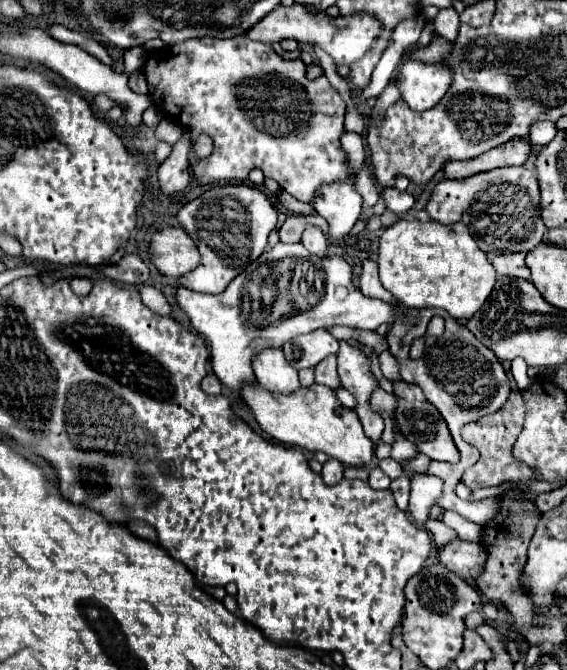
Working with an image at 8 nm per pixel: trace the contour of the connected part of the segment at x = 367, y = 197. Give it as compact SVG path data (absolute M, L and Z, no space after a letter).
M366 163L362 167L362 171L358 173L356 177L356 191L362 195L362 211L366 213L368 209L372 209L376 205L376 201L380 199L380 191L372 179L372 173L370 173L370 165Z

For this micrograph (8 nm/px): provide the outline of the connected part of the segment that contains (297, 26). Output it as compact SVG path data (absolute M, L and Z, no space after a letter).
M278 5L272 13L268 13L260 23L256 23L246 37L262 43L274 43L280 39L296 39L296 41L306 41L310 45L318 43L324 51L332 55L334 61L338 63L354 63L364 57L364 53L370 49L370 45L376 41L382 25L370 17L370 15L352 15L352 17L328 17L326 13L312 15L304 5L292 5L284 7Z

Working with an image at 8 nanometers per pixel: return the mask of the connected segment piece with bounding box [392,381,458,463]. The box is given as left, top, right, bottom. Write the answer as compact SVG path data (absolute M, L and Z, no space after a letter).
M392 381L392 387L394 387L394 395L398 399L396 411L394 411L394 429L400 431L408 441L416 443L416 447L420 447L420 453L430 457L432 461L456 463L458 461L458 449L452 443L448 427L446 427L444 419L440 419L440 413L436 411L436 407L432 407L432 403L428 403L424 399L422 389L416 385L408 385L404 381Z

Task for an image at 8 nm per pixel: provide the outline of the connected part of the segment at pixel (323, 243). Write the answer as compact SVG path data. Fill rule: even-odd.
M306 227L304 233L302 233L302 245L314 253L314 255L320 255L324 257L326 249L328 249L328 241L324 237L324 233L320 231L320 227Z

